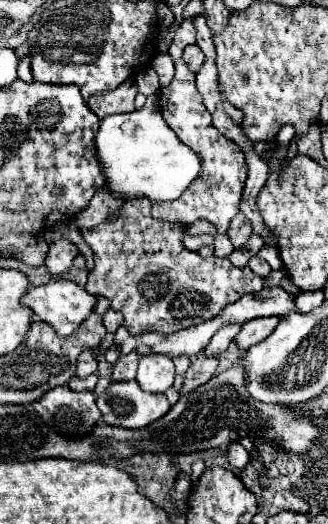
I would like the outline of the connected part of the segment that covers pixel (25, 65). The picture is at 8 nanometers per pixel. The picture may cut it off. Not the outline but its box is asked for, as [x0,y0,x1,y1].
[17,53,33,83]

